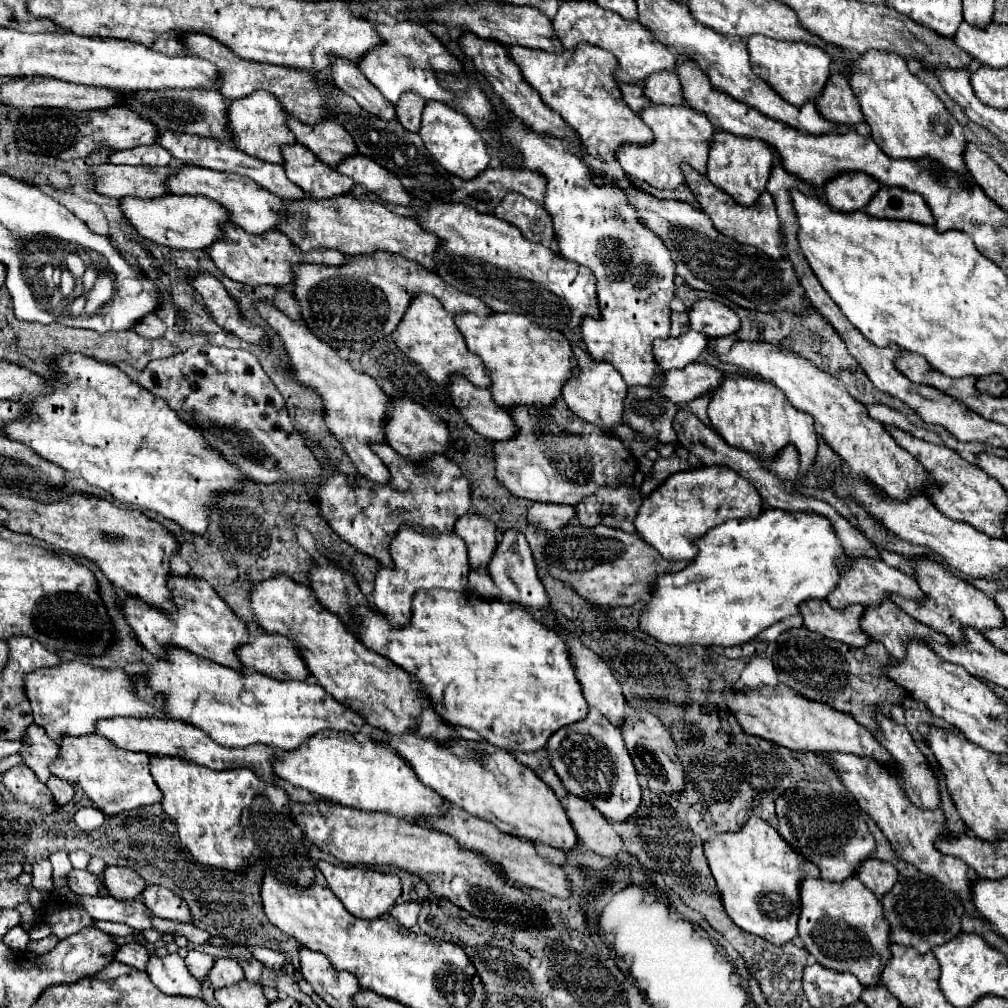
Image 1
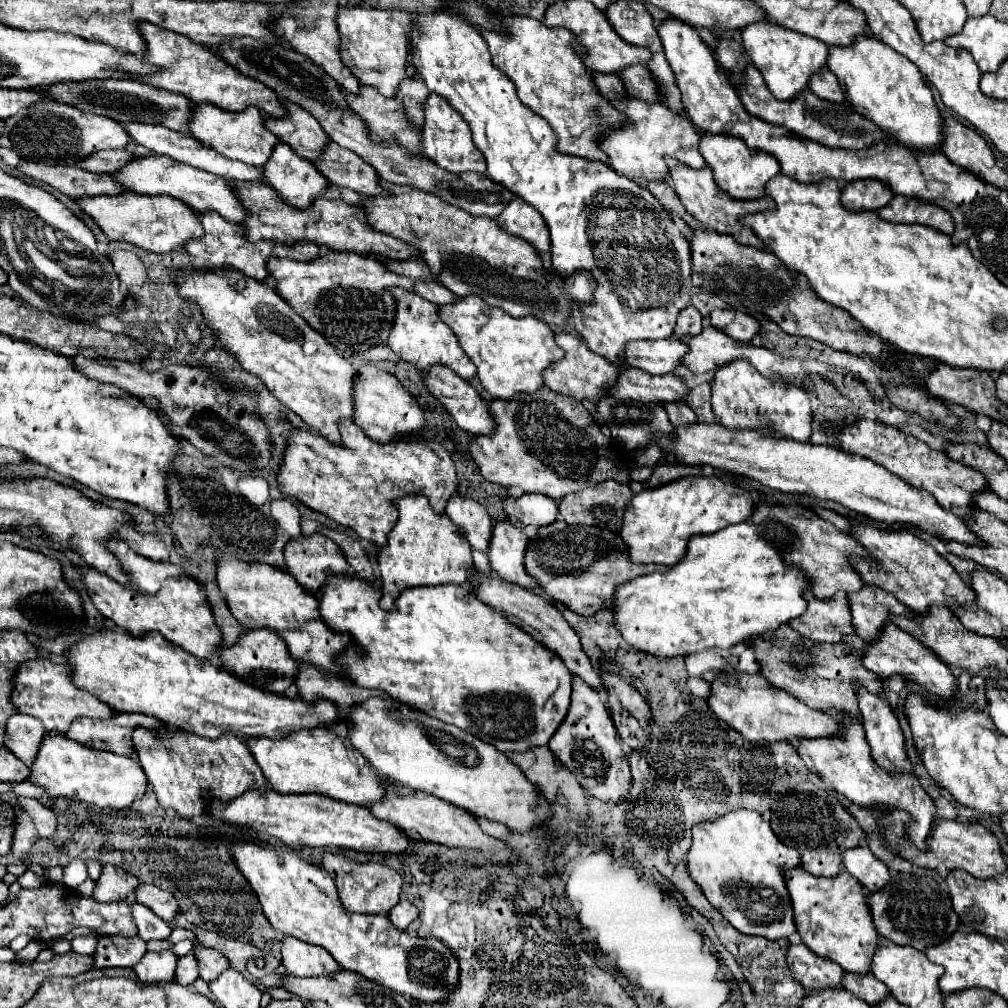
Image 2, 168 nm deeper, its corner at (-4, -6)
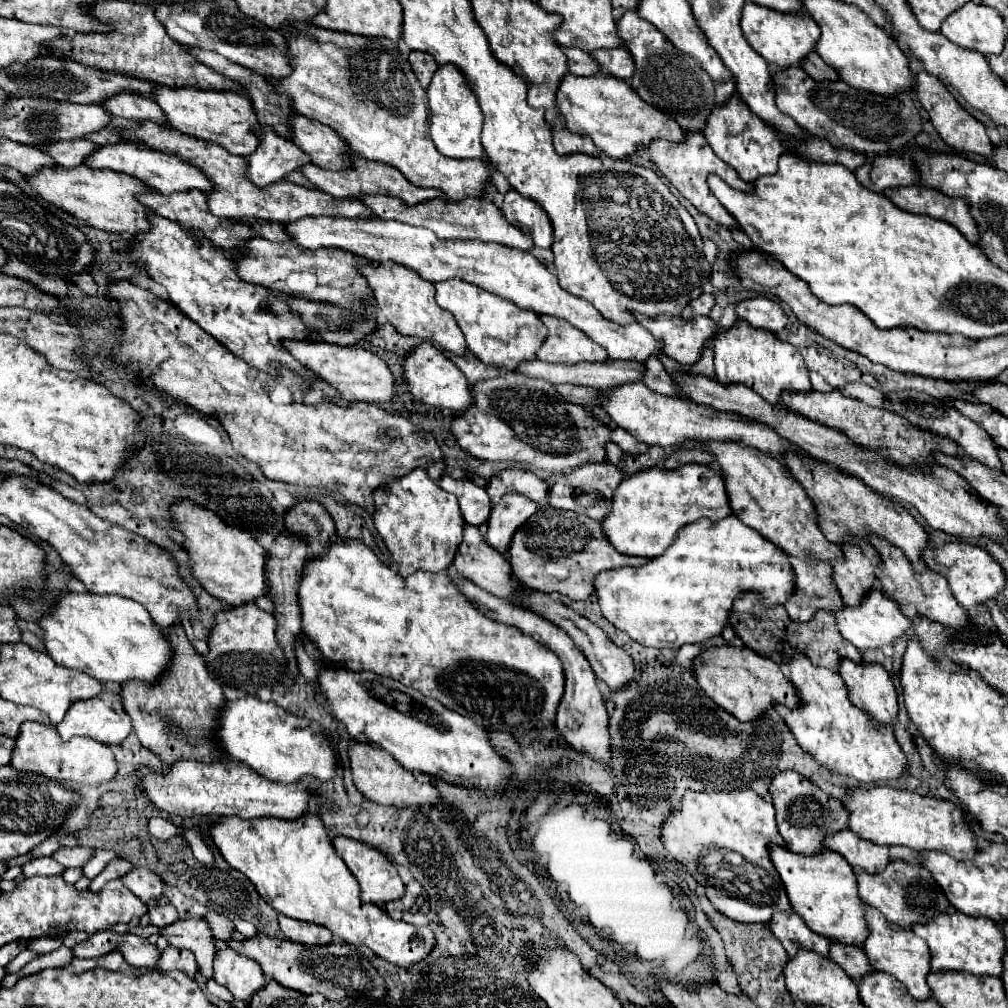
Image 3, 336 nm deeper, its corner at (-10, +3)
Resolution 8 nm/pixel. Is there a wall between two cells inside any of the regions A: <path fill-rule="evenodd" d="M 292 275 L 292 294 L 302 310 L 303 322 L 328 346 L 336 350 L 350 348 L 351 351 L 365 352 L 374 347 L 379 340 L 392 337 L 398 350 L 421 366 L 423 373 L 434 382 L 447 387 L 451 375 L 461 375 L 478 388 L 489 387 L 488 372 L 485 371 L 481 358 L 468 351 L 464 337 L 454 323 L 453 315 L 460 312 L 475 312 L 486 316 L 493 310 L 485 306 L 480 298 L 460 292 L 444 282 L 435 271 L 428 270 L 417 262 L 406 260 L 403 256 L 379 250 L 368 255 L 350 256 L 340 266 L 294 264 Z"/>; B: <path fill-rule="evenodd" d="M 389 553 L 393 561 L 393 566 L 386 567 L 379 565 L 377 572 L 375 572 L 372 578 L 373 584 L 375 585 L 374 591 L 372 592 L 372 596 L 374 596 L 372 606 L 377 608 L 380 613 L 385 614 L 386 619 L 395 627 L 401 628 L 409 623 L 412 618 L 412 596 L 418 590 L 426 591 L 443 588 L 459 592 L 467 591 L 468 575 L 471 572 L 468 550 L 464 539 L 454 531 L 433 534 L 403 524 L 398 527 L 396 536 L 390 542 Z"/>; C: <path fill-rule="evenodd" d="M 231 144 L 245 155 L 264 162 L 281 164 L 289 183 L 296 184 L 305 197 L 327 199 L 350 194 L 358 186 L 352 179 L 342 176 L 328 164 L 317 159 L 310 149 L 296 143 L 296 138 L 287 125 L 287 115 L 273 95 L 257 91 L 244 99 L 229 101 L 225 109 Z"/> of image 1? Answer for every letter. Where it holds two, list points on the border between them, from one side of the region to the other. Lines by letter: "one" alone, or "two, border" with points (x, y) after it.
A: two, border (452, 315), (433, 295), (420, 291), (409, 302), (406, 311), (391, 332), (391, 336)
B: one
C: two, border (295, 143), (286, 143), (280, 149), (281, 163)

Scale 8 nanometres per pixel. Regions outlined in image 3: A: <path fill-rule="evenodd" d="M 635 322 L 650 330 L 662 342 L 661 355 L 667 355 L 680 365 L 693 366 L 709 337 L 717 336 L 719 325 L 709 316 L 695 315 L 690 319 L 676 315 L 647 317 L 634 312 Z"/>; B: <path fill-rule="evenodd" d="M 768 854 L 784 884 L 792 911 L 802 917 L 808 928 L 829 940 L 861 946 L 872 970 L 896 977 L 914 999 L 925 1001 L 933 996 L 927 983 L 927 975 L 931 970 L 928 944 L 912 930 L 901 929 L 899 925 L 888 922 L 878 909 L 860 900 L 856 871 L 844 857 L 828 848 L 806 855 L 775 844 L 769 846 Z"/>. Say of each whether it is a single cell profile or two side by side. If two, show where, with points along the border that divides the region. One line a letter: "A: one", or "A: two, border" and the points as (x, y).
A: one
B: two, border (865, 904), (863, 915), (868, 934), (861, 946)

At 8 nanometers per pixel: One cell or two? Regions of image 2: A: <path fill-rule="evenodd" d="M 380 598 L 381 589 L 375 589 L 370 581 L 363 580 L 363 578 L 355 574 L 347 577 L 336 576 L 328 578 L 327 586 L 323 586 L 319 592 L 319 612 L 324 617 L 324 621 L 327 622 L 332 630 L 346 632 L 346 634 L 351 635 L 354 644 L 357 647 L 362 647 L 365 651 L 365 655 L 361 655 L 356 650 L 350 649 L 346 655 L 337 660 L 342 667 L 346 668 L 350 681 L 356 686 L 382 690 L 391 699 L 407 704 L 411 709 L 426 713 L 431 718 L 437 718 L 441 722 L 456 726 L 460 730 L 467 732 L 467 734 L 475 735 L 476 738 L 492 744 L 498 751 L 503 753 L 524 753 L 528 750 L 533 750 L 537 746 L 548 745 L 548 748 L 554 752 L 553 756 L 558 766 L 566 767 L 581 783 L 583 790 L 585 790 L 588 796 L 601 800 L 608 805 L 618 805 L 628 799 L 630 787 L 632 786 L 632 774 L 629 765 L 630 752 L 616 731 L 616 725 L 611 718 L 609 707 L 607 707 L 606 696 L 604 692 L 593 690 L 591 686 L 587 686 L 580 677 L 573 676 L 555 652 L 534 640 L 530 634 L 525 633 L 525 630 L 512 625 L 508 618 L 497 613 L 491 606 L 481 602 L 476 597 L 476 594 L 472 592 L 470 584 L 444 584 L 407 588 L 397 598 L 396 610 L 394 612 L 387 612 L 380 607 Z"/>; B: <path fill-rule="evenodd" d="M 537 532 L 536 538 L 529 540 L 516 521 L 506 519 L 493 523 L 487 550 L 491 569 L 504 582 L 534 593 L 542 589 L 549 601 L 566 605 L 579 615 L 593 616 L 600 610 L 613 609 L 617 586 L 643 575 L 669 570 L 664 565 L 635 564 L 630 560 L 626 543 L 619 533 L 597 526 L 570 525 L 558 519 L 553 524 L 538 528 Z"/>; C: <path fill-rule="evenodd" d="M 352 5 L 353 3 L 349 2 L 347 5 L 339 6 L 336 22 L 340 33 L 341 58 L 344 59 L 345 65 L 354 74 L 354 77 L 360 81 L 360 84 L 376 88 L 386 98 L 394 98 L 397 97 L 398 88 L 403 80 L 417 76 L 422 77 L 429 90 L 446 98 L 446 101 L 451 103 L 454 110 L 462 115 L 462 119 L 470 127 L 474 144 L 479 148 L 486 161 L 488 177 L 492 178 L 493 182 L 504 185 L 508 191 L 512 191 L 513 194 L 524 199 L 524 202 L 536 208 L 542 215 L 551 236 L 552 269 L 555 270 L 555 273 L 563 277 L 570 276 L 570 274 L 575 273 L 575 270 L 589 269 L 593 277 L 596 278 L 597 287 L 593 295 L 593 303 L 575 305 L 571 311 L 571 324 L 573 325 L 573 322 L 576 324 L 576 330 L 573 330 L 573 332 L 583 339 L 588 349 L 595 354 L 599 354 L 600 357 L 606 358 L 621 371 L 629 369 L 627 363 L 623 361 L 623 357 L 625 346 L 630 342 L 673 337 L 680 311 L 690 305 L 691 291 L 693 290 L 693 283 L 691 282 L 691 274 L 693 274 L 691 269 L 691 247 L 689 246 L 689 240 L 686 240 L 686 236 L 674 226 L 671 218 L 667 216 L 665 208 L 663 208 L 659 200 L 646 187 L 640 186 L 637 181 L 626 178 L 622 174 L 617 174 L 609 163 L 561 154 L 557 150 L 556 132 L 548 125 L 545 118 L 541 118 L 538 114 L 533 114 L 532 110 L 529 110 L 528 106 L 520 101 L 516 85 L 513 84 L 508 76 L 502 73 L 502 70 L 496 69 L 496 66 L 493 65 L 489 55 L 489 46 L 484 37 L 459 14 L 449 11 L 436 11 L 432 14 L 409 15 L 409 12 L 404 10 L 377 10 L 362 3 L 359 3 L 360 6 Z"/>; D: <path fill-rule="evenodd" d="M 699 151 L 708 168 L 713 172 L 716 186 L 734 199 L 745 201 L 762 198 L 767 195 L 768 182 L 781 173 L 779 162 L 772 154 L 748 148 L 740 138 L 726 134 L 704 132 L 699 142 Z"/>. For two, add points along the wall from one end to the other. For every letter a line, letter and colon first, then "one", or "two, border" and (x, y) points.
A: two, border (573, 676), (567, 711), (547, 744)
B: two, border (529, 540), (524, 551), (524, 569), (536, 581), (538, 588)
C: two, border (415, 15), (409, 53), (410, 61), (418, 75)
D: one

